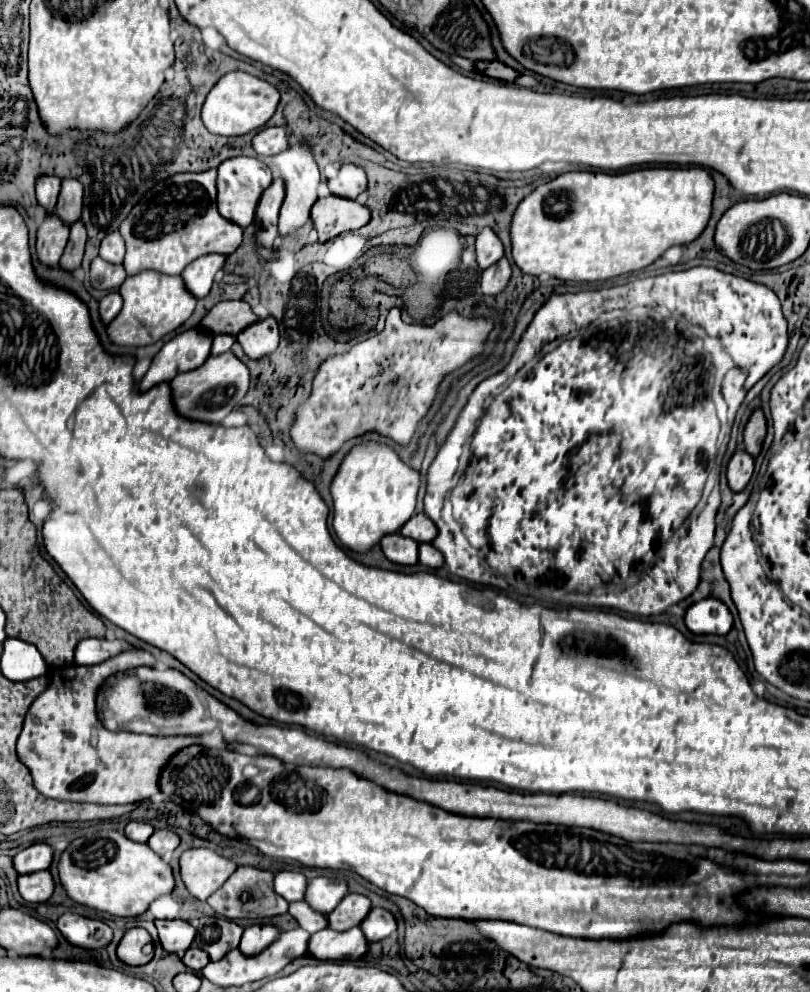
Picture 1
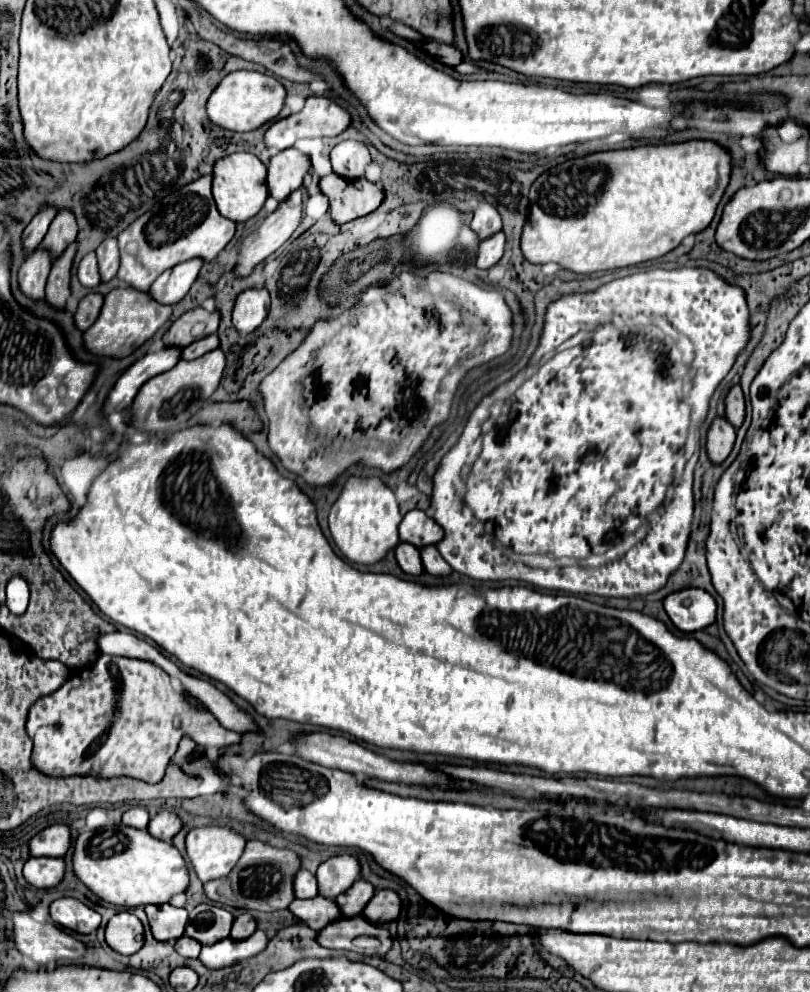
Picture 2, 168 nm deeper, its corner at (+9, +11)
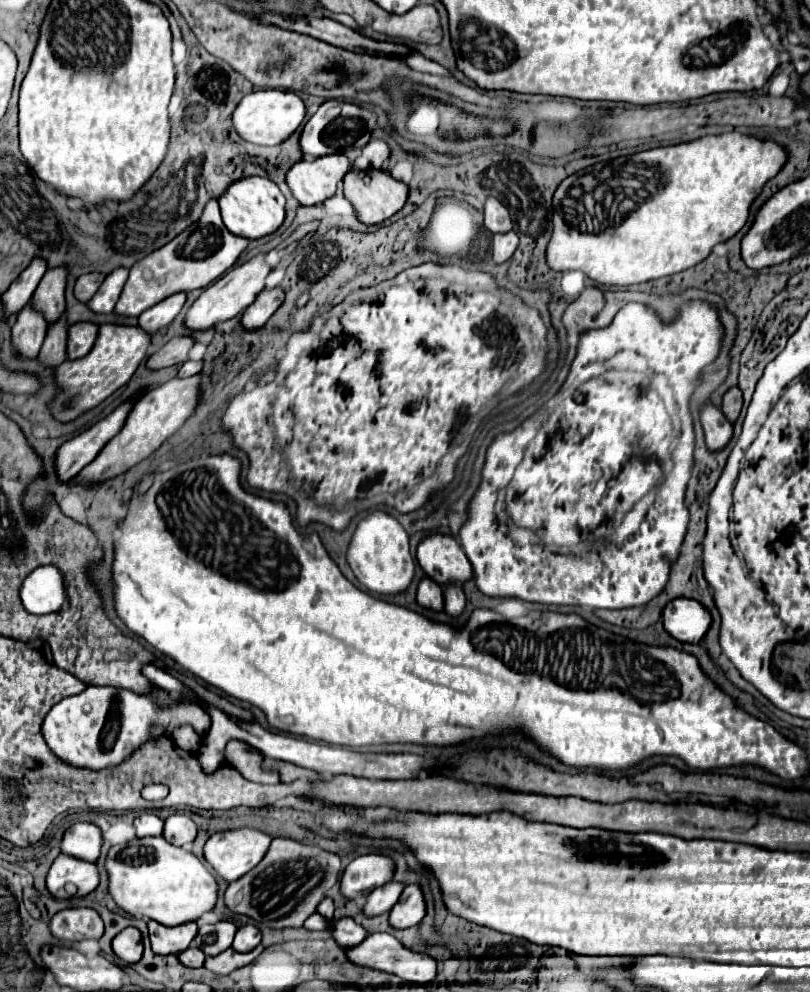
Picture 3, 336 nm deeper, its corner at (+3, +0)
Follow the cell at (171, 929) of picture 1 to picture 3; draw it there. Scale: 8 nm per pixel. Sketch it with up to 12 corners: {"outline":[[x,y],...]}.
{"outline":[[148,922],[156,954],[180,954],[196,936],[196,922]]}

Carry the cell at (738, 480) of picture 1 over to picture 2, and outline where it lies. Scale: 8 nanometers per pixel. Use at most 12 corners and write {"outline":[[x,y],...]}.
{"outline":[[716,417],[706,435],[710,461],[722,463],[730,455],[734,427]]}

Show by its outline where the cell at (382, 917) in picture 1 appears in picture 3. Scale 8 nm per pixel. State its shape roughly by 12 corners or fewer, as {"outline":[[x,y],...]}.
{"outline":[[406,886],[392,906],[392,928],[416,926],[426,914],[418,886]]}

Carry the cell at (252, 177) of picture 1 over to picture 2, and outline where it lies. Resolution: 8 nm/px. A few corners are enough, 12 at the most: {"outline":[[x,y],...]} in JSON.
{"outline":[[252,153],[214,165],[218,211],[252,219],[268,199],[266,167]]}

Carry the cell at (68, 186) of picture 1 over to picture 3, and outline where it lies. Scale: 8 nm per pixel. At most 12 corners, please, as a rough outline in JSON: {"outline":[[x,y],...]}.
{"outline":[[66,266],[48,268],[32,300],[56,320],[64,310]]}

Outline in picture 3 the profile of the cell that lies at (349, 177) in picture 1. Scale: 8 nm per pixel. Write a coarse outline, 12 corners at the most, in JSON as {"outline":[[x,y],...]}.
{"outline":[[380,140],[368,142],[352,162],[356,170],[382,168],[390,150]]}

